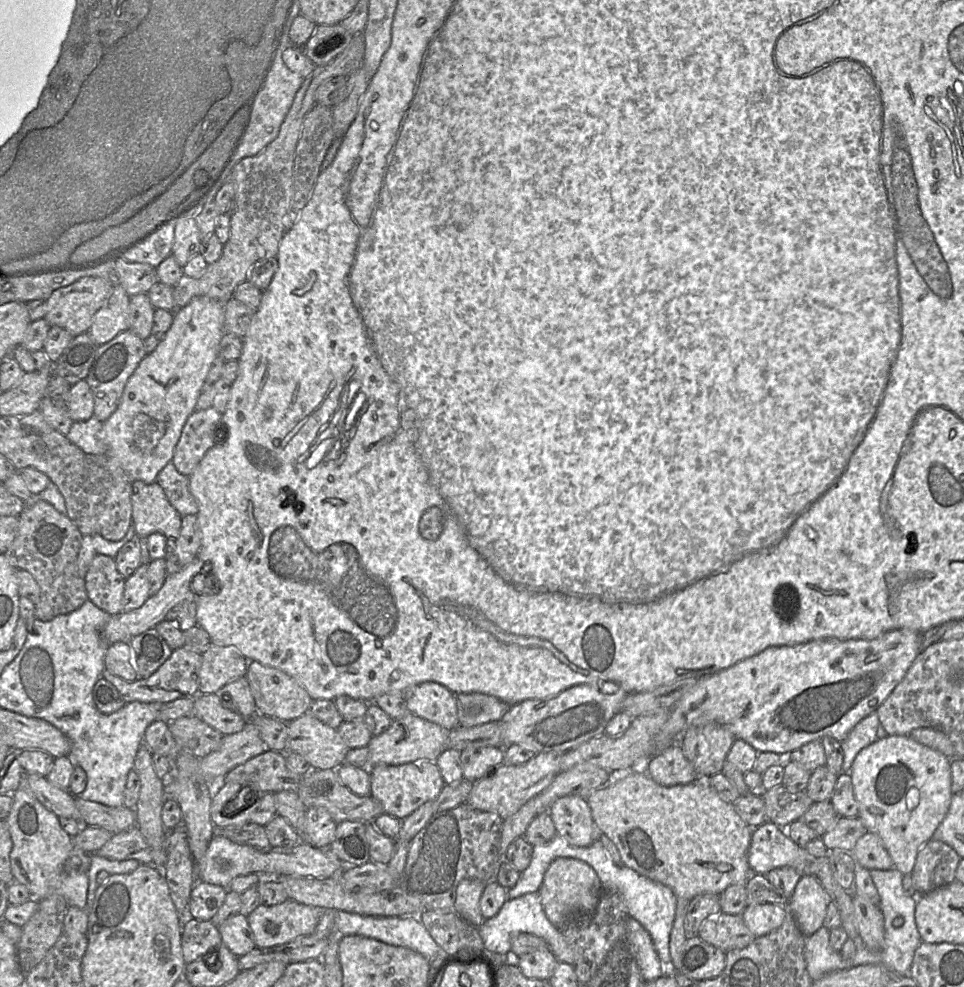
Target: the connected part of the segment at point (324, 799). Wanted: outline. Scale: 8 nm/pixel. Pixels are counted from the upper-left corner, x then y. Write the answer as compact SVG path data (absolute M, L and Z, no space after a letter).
M313 769L302 777L297 794L304 805L307 808L316 806L326 809L337 824L343 821L373 822L383 813L381 805L371 795L358 796L345 787L339 780L336 770Z

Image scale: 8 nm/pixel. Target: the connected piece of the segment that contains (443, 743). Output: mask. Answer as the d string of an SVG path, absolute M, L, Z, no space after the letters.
M408 713L392 721L382 734L373 736L367 745L369 768L376 765L402 765L416 761L435 761L448 748L450 731L424 718Z

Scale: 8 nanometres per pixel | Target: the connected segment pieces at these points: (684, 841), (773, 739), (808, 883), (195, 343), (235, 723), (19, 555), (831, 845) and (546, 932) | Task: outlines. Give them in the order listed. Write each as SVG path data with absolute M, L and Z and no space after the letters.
M643 766L637 767L635 769L617 775L605 787L601 787L592 792L586 800L591 808L594 822L598 826L601 833L606 834L616 845L620 853L623 865L635 870L639 874L655 882L668 886L673 891L676 897L676 912L670 933L669 948L671 961L674 970L676 971L676 969L680 967L681 953L687 938L689 937L689 935L696 935L688 934L685 928L686 911L690 900L699 894L713 893L720 895L727 887L731 885L746 884L748 878L752 874L747 861L747 852L751 842L751 834L753 828L749 827L737 814L734 809L733 803L726 802L722 798L720 798L718 794L708 786L705 780L697 780L685 785L662 786L653 781L642 767Z
M895 629L888 631L881 636L872 639L852 639L852 640L836 640L826 639L811 641L798 645L773 646L765 649L759 654L750 658L744 659L731 667L724 670L698 677L697 683L687 691L684 696L679 699L670 709L670 715L666 723L662 726L660 731L655 736L656 753L663 751L667 747L677 743L679 737L690 726L699 726L710 723L715 723L728 728L736 737L742 739L750 744L758 753L760 752L774 752L786 757L790 752L800 748L804 744L811 741L821 740L823 737L830 736L839 742L842 742L850 733L850 731L863 718L875 712L878 707L884 702L893 689L901 682L906 672L913 664L917 656L923 651L921 650L921 636L922 634L905 629Z
M814 875L801 876L788 907L805 936L812 935L823 926L829 902L830 896Z
M206 296L192 299L186 306L176 309L173 322L156 349L147 354L128 379L118 407L103 422L101 440L107 447L106 455L132 480L145 483L156 481L158 473L170 462L188 417L196 410L200 389L205 382L219 344L225 334L225 303Z
M197 694L194 696L193 716L201 719L223 735L241 731L246 720L237 712L225 708L221 701L230 701L230 696L217 694Z
M44 500L26 504L18 518L17 534L3 555L15 568L28 571L40 586L35 618L47 621L81 607L88 596L85 578L80 577L77 570L77 557L83 537L78 527L67 515L58 512Z
M839 817L836 824L821 836L826 848L830 851L841 849L852 851L857 840L867 832L859 817Z
M531 892L518 898L508 899L495 916L483 921L478 927L478 931L483 940L485 952L506 955L511 951L513 933L530 933L544 939L559 962L575 965L573 951L565 941L561 929L555 927L548 919L543 909L539 892Z

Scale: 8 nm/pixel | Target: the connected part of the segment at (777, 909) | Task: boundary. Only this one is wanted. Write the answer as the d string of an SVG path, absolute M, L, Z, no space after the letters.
M765 903L747 905L741 917L756 936L764 936L781 926L785 919L787 907L778 904Z

